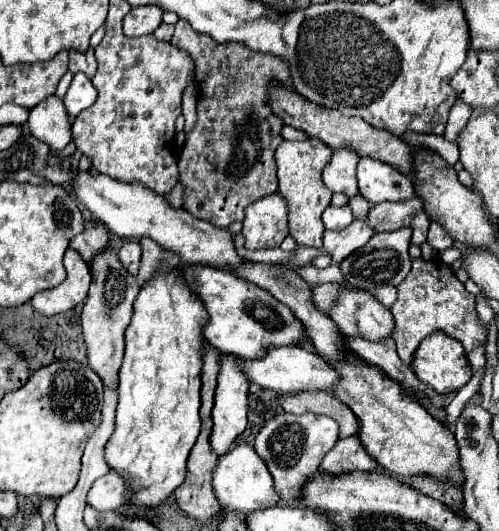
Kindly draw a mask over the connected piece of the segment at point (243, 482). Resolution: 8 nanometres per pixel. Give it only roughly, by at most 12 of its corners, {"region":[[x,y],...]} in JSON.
{"region":[[246,443],[218,459],[214,493],[228,511],[278,505],[266,463]]}

